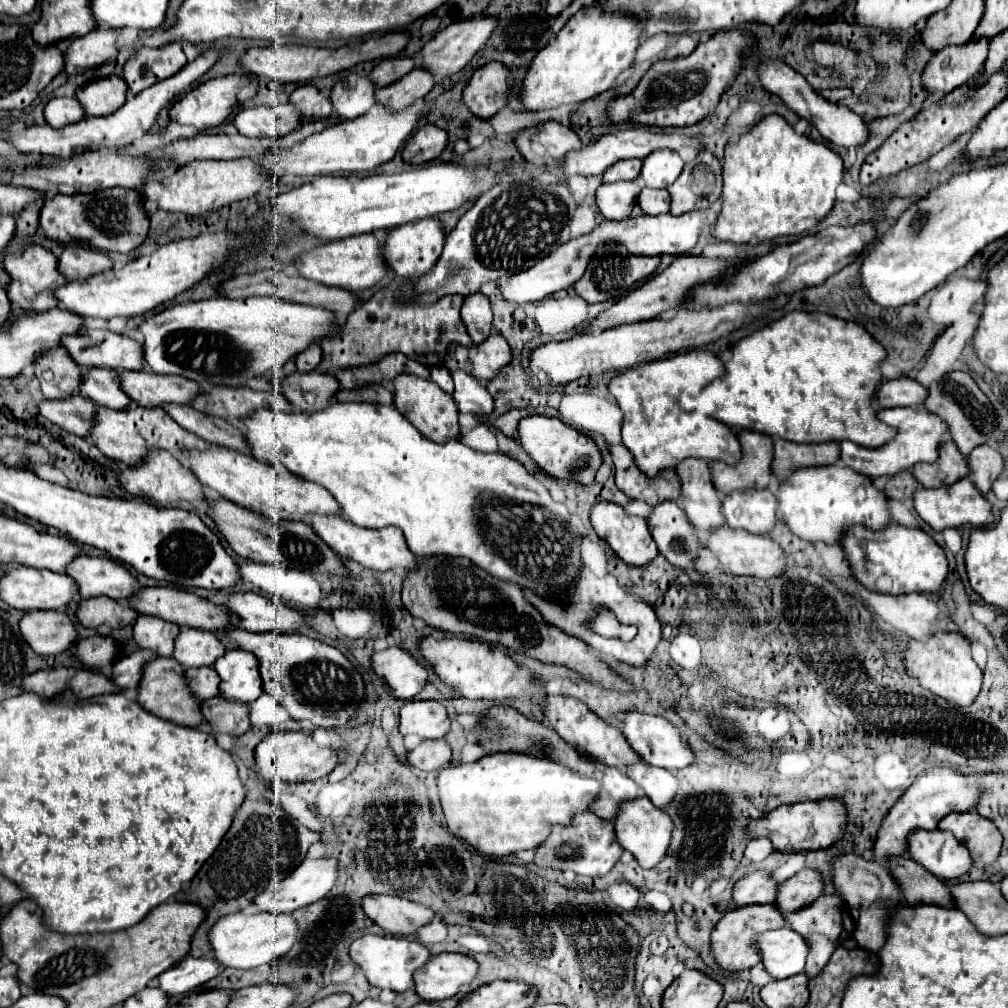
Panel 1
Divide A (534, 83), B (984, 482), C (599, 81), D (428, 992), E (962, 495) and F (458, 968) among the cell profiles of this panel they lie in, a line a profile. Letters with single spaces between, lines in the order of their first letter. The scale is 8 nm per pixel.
A C
B
D F
E

